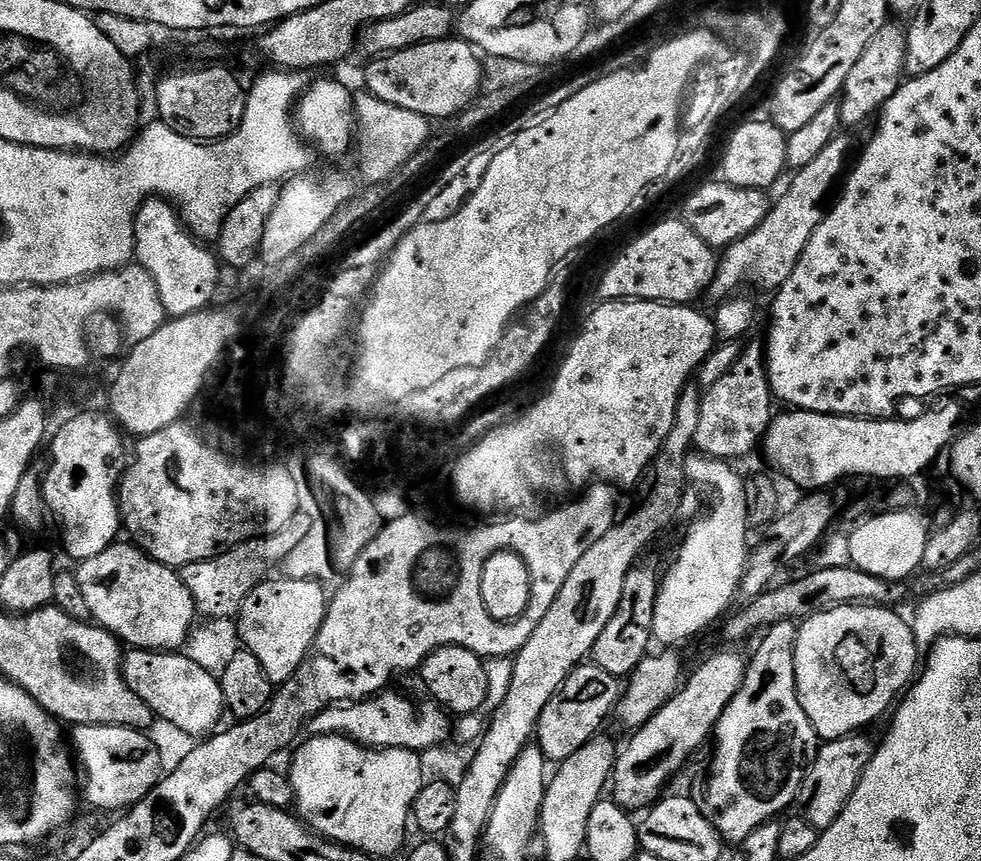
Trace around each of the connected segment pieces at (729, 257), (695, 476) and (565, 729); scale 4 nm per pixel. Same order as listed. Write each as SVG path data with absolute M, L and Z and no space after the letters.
M837 134L824 147L822 154L810 162L810 166L799 169L792 180L792 185L780 196L780 201L769 207L766 218L760 225L741 240L734 241L723 249L716 265L716 277L712 280L710 296L719 302L733 294L739 293L743 284L757 284L760 288L778 290L794 274L794 266L798 266L798 258L802 258L802 250L806 250L806 242L814 234L814 230L826 215L824 199L828 191L845 175L844 159L848 156L848 140L844 134Z
M691 452L686 458L685 476L687 481L702 490L712 494L712 504L708 510L708 516L700 516L688 528L684 541L680 544L680 553L672 564L668 573L663 573L660 581L660 593L656 598L654 606L654 626L652 627L653 637L660 640L664 646L680 646L683 640L692 640L699 632L704 632L716 619L729 611L728 606L732 599L737 599L742 582L744 567L748 561L750 544L746 542L748 533L747 502L745 490L745 477L739 475L729 461L718 460L704 456L697 452Z
M585 662L573 670L566 682L550 698L546 710L542 710L542 718L536 727L535 743L544 751L545 761L559 762L570 758L582 746L592 741L593 736L601 731L607 716L616 711L616 704L622 695L622 684L619 679L597 664Z

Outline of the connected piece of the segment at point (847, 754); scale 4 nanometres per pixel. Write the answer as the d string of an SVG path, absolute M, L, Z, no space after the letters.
M853 734L821 743L818 751L811 757L810 767L802 785L802 796L803 800L805 799L802 816L817 830L829 828L840 817L842 810L846 810L860 777L872 761L874 740L872 744L871 738L864 735L868 734Z

